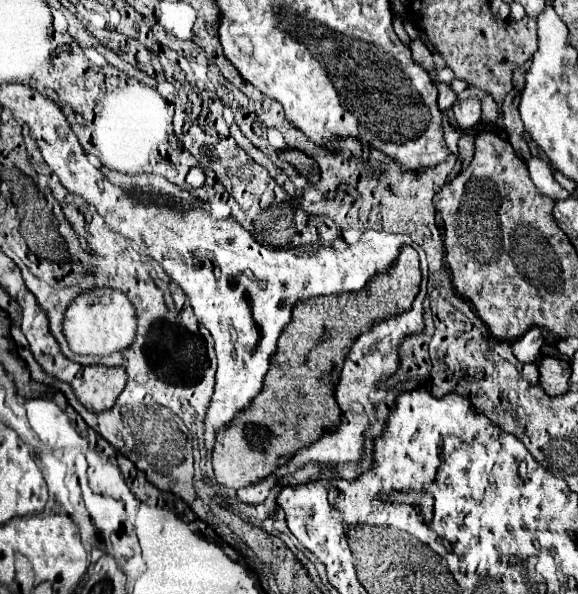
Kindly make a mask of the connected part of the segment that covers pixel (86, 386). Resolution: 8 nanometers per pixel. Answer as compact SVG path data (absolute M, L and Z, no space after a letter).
M86 366L72 382L72 390L82 406L90 412L104 412L116 404L118 396L126 388L128 376L124 368Z

